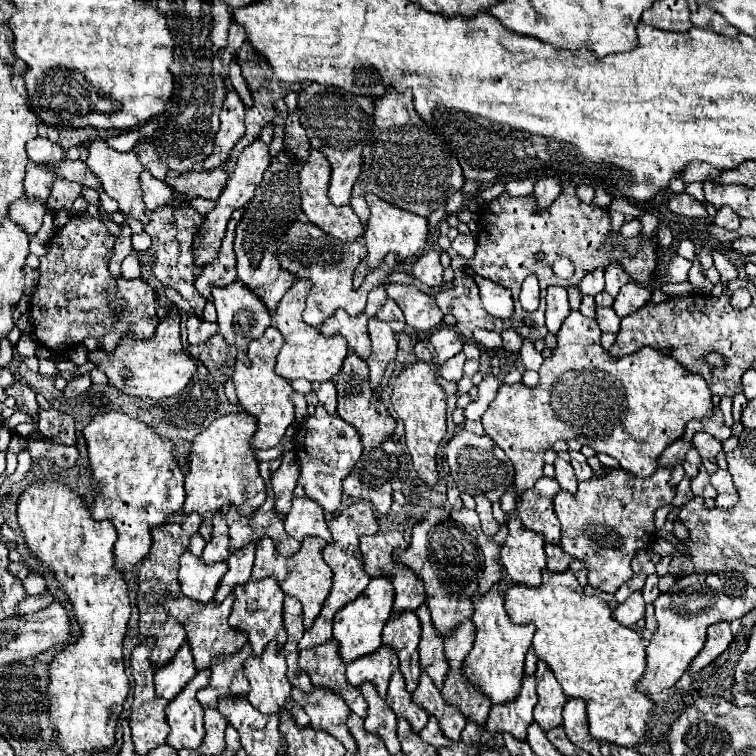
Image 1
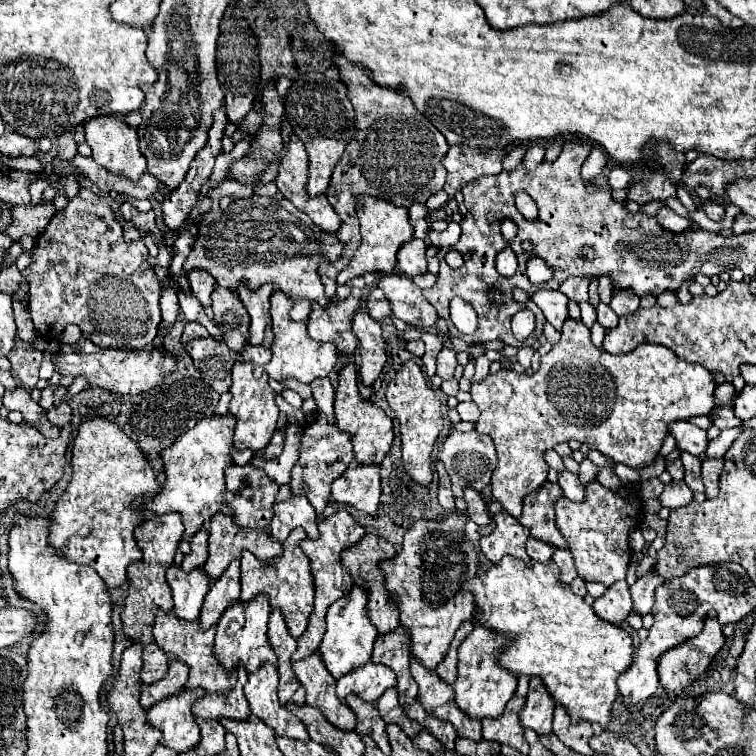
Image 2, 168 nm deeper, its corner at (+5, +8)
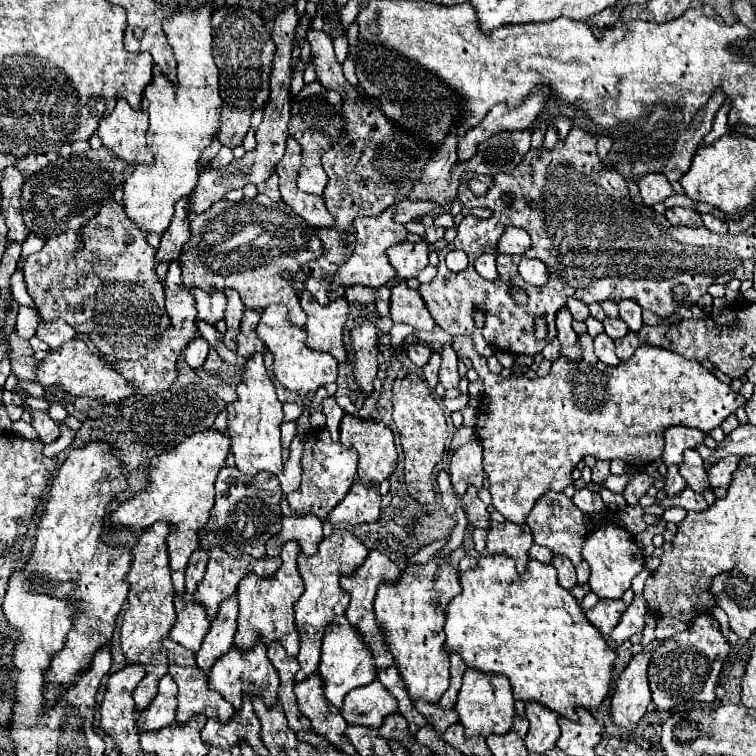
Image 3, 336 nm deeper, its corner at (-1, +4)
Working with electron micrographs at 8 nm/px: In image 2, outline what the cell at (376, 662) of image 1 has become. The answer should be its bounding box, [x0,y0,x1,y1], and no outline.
[337,663,395,703]

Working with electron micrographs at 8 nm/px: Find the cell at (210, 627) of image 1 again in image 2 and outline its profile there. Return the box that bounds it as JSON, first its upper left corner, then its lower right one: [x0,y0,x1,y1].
[153,611,237,695]

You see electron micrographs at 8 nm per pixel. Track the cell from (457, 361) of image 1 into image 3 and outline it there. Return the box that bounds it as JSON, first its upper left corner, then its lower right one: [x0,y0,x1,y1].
[439,343,459,389]

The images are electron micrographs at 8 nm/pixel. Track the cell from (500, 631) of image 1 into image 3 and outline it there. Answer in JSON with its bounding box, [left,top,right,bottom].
[455,669,515,737]

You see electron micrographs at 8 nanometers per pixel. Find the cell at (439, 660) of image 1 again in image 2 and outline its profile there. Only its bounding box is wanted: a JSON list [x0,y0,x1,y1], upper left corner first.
[411,659,453,713]

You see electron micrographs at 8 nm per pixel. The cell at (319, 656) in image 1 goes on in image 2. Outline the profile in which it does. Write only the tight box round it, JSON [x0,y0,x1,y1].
[293,653,357,731]

